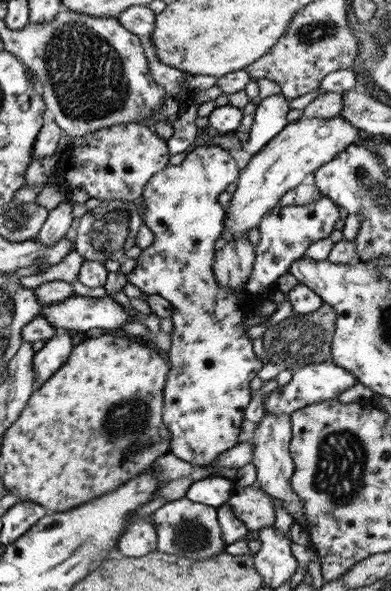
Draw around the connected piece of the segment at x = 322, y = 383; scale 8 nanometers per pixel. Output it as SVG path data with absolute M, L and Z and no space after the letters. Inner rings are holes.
M333 361L306 365L293 372L289 383L279 386L268 394L264 399L264 413L274 413L275 415L286 413L290 415L306 405L337 398L340 393L355 385L356 382L359 382L358 379L350 371L335 365Z

